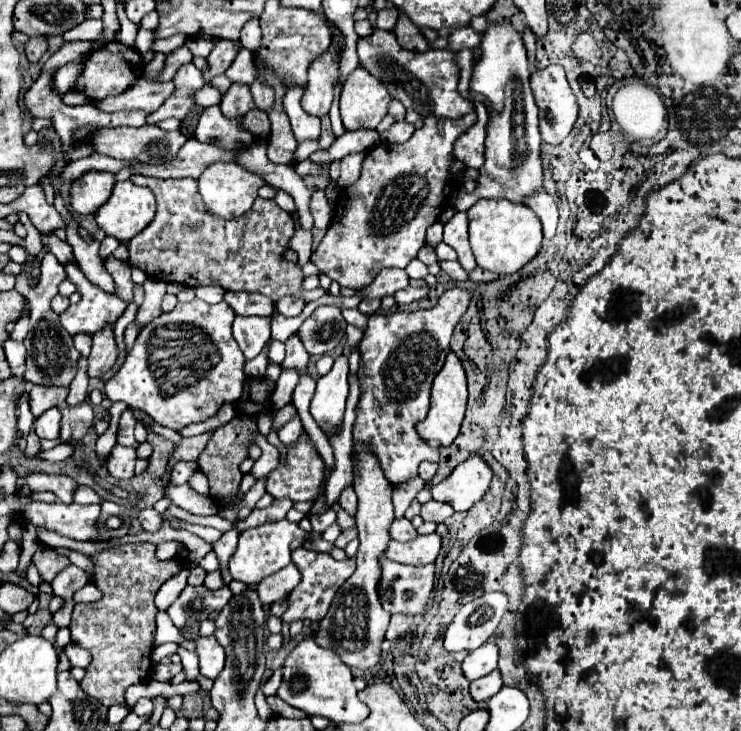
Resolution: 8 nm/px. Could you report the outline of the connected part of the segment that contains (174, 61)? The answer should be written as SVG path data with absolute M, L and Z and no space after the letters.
M182 45L180 49L174 49L172 53L168 53L166 67L164 67L164 73L162 73L162 81L170 81L172 75L176 73L176 69L180 65L188 63L188 61L192 61L192 53L190 53L190 49L186 45Z

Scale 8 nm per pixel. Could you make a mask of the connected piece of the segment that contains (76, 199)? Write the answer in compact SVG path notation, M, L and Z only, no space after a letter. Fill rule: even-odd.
M86 173L72 183L70 203L76 213L94 215L112 195L116 179L112 173Z

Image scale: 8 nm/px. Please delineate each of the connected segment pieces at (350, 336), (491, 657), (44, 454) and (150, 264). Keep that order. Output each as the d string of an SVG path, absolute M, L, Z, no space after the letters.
M348 325L348 329L346 329L346 343L344 343L344 351L342 353L350 355L352 347L356 349L358 343L360 343L360 339L362 339L362 331L358 327L354 327L354 325Z
M488 641L466 655L466 659L462 661L462 671L470 681L474 681L478 677L488 675L496 665L498 665L498 651L496 645Z
M62 443L50 451L40 451L40 459L48 459L48 461L64 461L74 453L74 447L68 443Z
M132 175L132 183L150 187L158 205L152 223L128 243L128 263L140 267L146 275L188 287L220 285L228 291L260 293L272 301L286 295L300 295L310 303L326 295L322 287L304 291L300 267L296 263L282 261L284 249L294 235L294 219L272 199L258 197L244 219L224 221L204 211L196 179L154 179Z

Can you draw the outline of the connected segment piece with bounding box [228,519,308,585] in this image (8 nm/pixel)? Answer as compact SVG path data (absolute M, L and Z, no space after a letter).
M286 519L246 529L244 533L240 533L238 549L230 559L228 569L230 569L232 579L242 581L246 585L258 585L268 575L274 575L276 571L290 565L290 543L294 539L306 539L306 537L308 537L308 533L304 529L300 529L298 523L290 523Z

